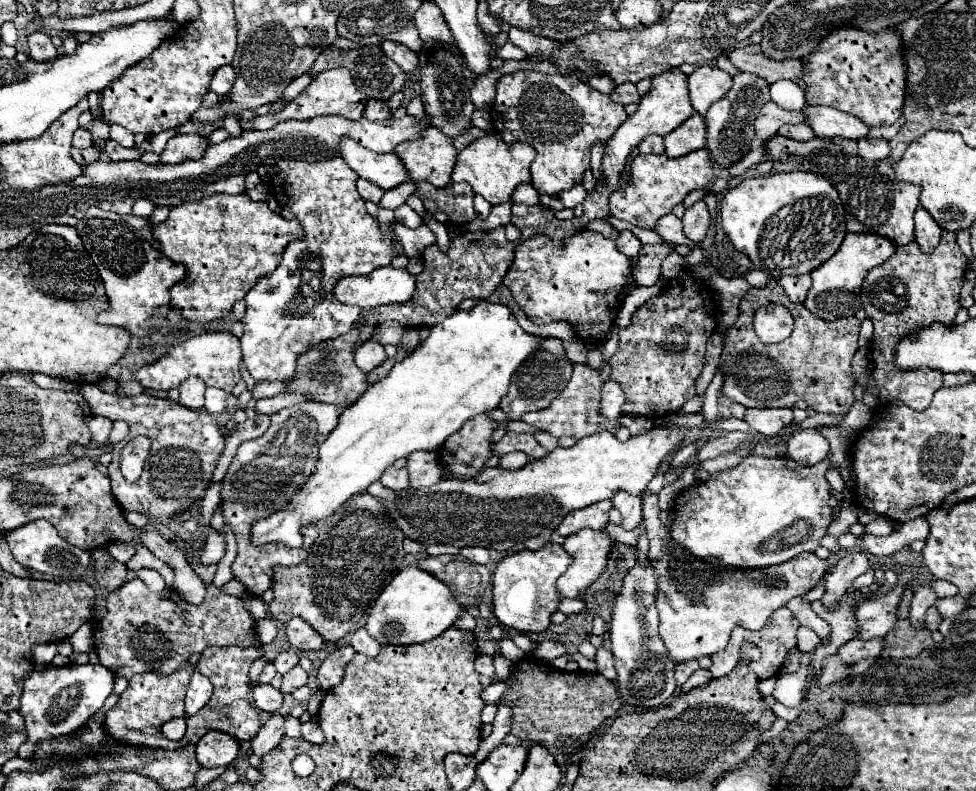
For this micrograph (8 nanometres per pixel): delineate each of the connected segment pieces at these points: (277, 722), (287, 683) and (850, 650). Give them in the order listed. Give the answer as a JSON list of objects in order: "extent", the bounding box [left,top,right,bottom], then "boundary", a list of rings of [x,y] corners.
[{"extent":[249,714,285,756],"boundary":[[[273,714],[255,734],[255,738],[249,740],[251,752],[257,756],[263,756],[267,752],[271,752],[275,746],[279,746],[279,742],[285,736],[285,716],[283,714]]]},{"extent":[279,666,309,694],"boundary":[[[295,666],[293,670],[289,670],[289,672],[283,676],[283,684],[281,684],[279,692],[281,692],[281,694],[291,694],[291,692],[295,692],[297,688],[301,688],[303,684],[307,684],[307,680],[309,680],[307,672],[305,672],[301,666]]]},{"extent":[839,638,883,664],"boundary":[[[875,638],[875,640],[851,640],[843,648],[839,648],[839,656],[845,662],[855,664],[861,658],[875,658],[875,656],[879,656],[881,650],[883,650],[883,638]]]}]

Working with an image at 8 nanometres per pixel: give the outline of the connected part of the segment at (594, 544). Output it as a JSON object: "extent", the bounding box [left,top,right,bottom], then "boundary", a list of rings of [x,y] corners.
{"extent":[557,530,615,598],"boundary":[[[579,530],[567,536],[563,548],[573,556],[573,564],[557,580],[557,590],[565,598],[577,598],[591,586],[607,566],[615,538],[605,530]]]}

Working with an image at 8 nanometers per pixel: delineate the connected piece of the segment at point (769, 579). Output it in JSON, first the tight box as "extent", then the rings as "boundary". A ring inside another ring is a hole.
{"extent":[643,492,829,662],"boundary":[[[643,492],[643,528],[651,542],[649,560],[657,576],[657,608],[659,608],[659,634],[669,650],[671,660],[687,662],[701,656],[711,656],[723,650],[729,642],[729,634],[735,626],[749,630],[761,630],[767,618],[791,598],[801,596],[815,588],[829,570],[829,562],[817,558],[815,554],[799,554],[797,558],[783,562],[779,566],[769,566],[763,570],[715,570],[707,562],[697,562],[681,546],[675,546],[673,554],[665,554],[665,544],[673,542],[669,528],[659,522],[657,494]],[[705,590],[705,600],[693,604],[689,592]]]}

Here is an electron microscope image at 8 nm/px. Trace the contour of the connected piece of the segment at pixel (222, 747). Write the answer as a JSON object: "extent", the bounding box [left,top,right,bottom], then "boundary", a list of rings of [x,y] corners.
{"extent":[197,732,241,768],"boundary":[[[209,732],[197,744],[197,760],[201,768],[215,768],[215,766],[231,766],[239,756],[241,746],[229,734],[223,732]]]}

